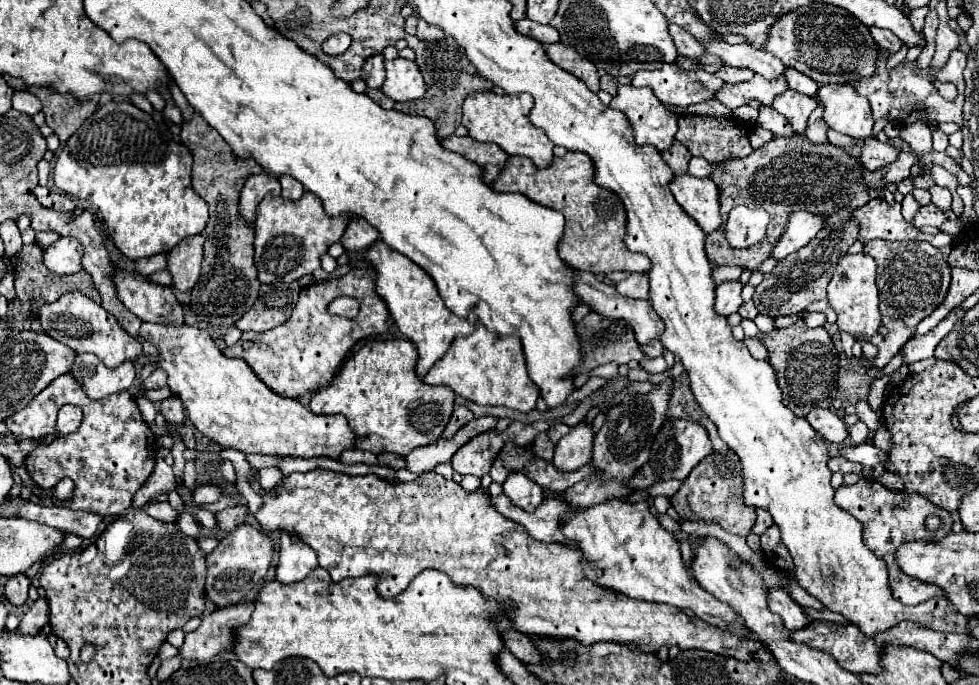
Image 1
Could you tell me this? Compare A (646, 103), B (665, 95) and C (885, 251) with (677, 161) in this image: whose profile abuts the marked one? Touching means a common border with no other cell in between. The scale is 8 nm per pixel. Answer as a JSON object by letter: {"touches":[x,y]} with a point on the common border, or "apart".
{"A":{"touches":[669,147]},"B":"apart","C":"apart"}

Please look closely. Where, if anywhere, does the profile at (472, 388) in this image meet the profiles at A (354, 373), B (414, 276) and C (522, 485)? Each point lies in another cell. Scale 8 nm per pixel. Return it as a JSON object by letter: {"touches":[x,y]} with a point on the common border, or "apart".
{"A":{"touches":[439,385]},"B":{"touches":[448,349]},"C":"apart"}

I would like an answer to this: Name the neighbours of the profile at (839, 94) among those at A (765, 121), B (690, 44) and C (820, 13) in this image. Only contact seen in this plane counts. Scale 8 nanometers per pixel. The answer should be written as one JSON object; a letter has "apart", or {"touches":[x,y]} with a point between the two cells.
{"A":"apart","B":"apart","C":{"touches":[836,83]}}

